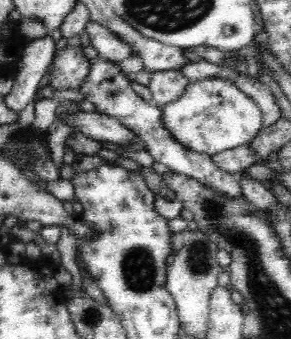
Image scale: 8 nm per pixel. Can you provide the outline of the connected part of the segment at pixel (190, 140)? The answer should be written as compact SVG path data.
M220 75L189 82L174 101L166 101L159 105L158 110L170 138L178 141L182 148L210 157L248 144L263 128L260 106L240 91L233 81Z

